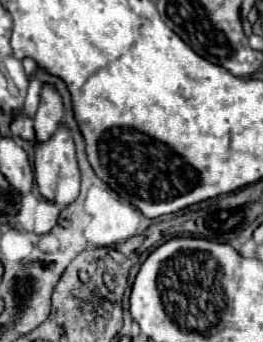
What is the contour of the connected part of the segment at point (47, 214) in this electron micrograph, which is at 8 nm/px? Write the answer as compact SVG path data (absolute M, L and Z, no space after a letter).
M41 200L35 210L35 234L47 234L55 226L59 210L61 208L57 204L49 200Z

